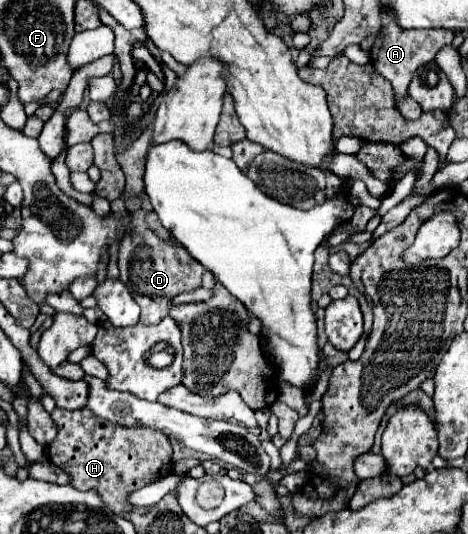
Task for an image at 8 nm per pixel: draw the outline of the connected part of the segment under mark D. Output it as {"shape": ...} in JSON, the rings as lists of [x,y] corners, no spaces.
{"shape":[[[141,192],[141,210],[129,214],[127,234],[119,246],[119,270],[121,280],[127,284],[135,302],[141,308],[141,322],[157,324],[169,314],[171,300],[177,294],[193,292],[201,286],[203,266],[197,260],[193,260],[181,244],[161,240],[145,222],[145,216],[149,212],[153,212],[153,208],[149,204],[147,194]]]}

